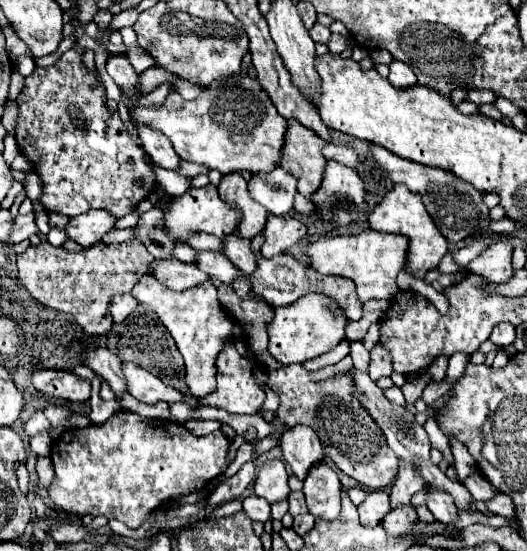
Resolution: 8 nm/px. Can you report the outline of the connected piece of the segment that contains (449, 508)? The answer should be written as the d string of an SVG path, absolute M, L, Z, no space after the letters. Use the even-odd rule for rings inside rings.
M428 490L426 506L430 508L430 512L434 514L434 518L438 522L442 522L446 526L456 526L458 524L458 508L452 502L452 498L448 498L448 494Z

